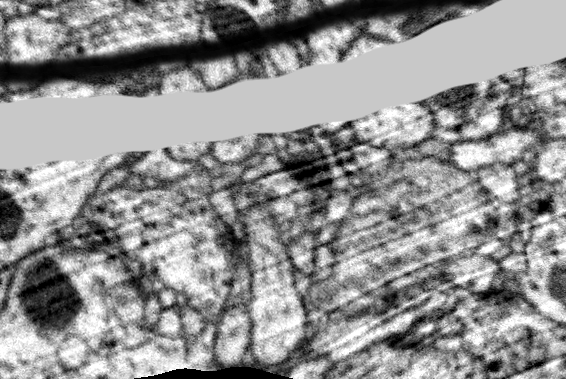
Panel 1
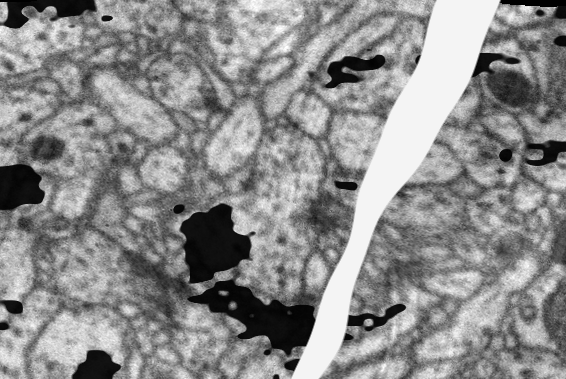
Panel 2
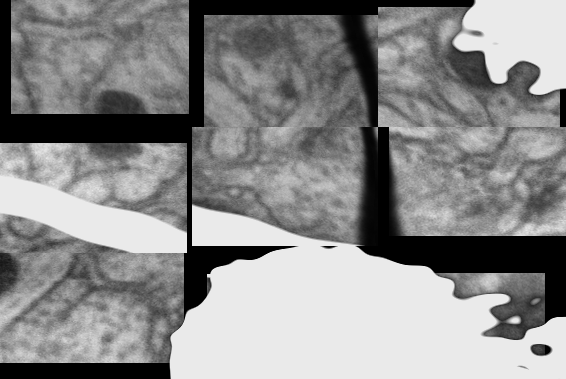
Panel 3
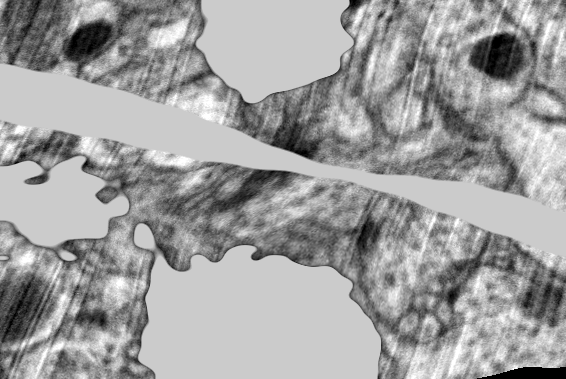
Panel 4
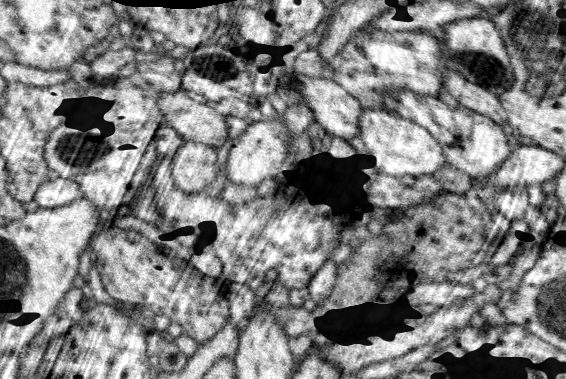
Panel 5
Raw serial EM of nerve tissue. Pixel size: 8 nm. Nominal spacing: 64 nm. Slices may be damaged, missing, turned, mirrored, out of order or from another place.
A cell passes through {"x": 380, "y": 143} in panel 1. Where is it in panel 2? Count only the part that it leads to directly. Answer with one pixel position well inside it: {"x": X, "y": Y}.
{"x": 363, "y": 143}

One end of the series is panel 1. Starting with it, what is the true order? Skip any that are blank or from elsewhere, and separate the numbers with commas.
1, 4, 5, 3, 2

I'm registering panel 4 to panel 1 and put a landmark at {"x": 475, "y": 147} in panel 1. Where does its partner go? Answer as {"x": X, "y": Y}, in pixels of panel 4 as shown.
{"x": 100, "y": 171}

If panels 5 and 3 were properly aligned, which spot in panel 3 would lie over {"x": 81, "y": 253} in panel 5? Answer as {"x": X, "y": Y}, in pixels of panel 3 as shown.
{"x": 80, "y": 253}

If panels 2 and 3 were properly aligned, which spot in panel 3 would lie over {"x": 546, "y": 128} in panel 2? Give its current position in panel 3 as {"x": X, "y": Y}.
{"x": 517, "y": 120}

